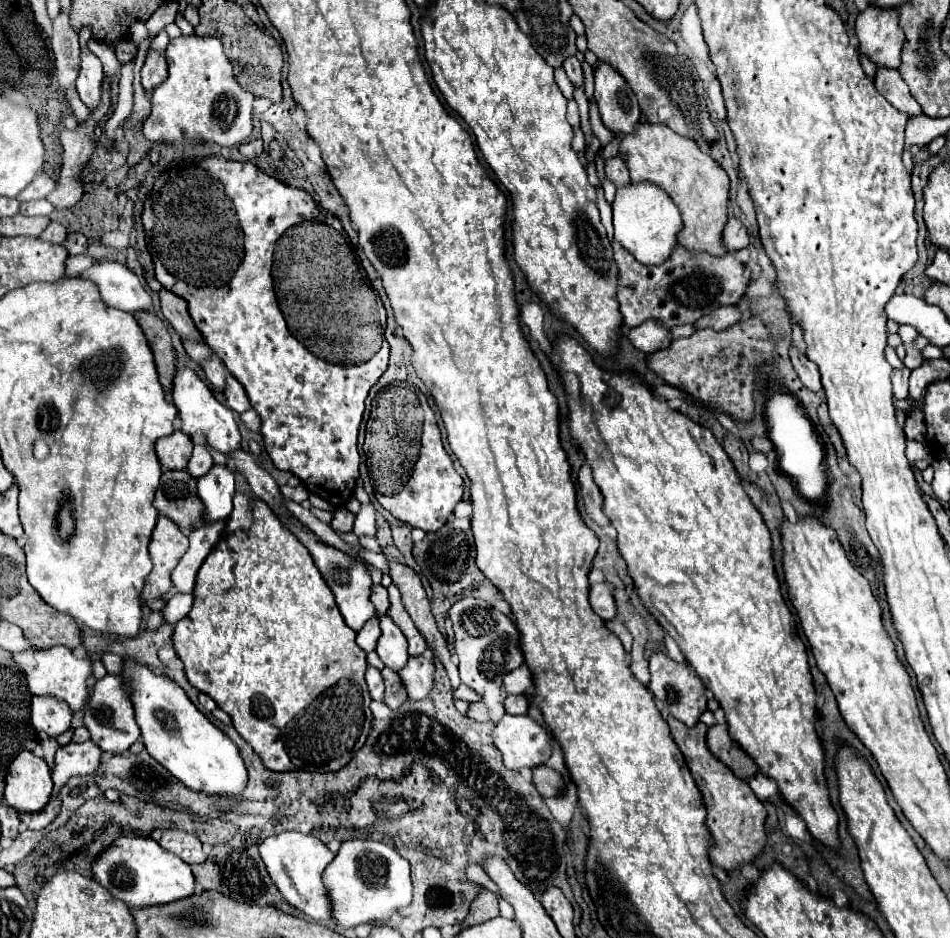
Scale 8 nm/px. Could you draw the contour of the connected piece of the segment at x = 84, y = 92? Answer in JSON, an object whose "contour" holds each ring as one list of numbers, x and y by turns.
{"contour":[[81,49,79,55,79,75,77,75,77,91,81,101,95,109,101,97,101,81,103,81,103,67,101,61,87,49]]}

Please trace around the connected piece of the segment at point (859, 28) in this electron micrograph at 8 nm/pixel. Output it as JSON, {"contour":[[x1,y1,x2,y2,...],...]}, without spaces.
{"contour":[[869,5,863,13,859,13,855,33,861,55,875,61,877,67,899,67,905,35,899,27,897,9,879,9]]}

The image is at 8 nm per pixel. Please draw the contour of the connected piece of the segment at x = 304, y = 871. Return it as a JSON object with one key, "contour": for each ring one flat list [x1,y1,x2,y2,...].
{"contour":[[283,831,279,835,267,837,259,845,259,853,269,871,269,877,275,881,287,903,301,909,315,921,331,919,331,901,327,897,327,889,323,885,321,875,325,867,333,861,335,853,325,843,321,843,313,835,303,835,299,831]]}

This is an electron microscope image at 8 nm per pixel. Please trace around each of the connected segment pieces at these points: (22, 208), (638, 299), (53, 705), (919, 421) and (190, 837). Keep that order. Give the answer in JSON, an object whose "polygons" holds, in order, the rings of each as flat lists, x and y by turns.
{"polygons":[[[45,199,39,201,25,201,19,205,19,213,21,215,51,215,53,205,47,203]],[[681,245,673,249,669,261,657,267,647,267,635,261,627,249,615,251,619,265,619,291,617,299,627,327,637,327,647,319,659,319,667,329,675,325,695,323,699,317,709,315,723,305,737,305,747,291,745,265,731,253,713,257,709,253,687,253]],[[33,697,31,699,31,723,37,731,47,733,49,737,57,737,71,727,71,709,63,705,63,701,55,701,53,697]],[[913,407,913,413,905,421,905,435,915,441,925,441,925,423,923,423,923,413,921,407]],[[155,829,151,833,151,837,163,849,175,853,177,857,181,857,189,865,203,863,207,859,207,855,203,853,201,841,193,833,187,833,187,831,181,831,181,829]]]}

